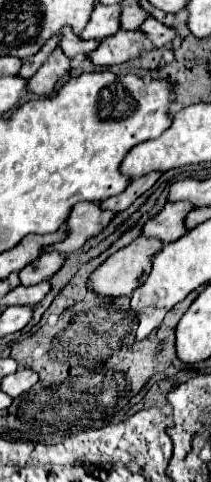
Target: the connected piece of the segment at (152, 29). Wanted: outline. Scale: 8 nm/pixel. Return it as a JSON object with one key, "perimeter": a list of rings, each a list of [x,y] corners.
{"perimeter":[[[149,17],[143,25],[141,25],[143,33],[147,35],[147,39],[153,43],[153,47],[163,47],[165,43],[171,43],[177,35],[177,31],[161,21],[157,21],[155,17]]]}

